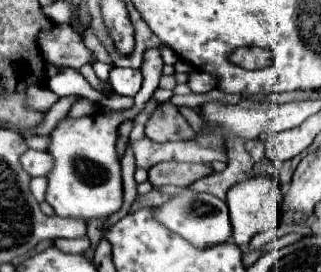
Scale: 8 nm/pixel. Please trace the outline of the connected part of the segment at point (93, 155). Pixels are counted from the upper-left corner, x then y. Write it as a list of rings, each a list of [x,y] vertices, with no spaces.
[[[146,50],[142,58],[140,72],[144,76],[140,92],[134,96],[136,104],[130,110],[102,116],[92,114],[78,120],[64,118],[58,122],[58,126],[52,130],[52,142],[48,152],[54,156],[54,168],[48,174],[48,192],[46,202],[54,208],[54,212],[62,218],[78,218],[78,220],[94,220],[94,218],[108,218],[116,214],[122,208],[124,202],[124,190],[122,190],[122,168],[120,158],[116,152],[116,138],[118,138],[118,126],[126,118],[134,118],[150,100],[154,90],[158,88],[160,76],[162,76],[162,56],[160,50]]]

